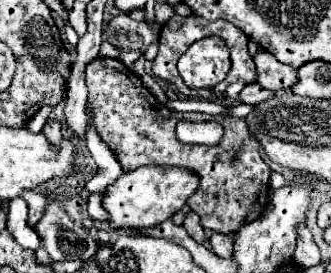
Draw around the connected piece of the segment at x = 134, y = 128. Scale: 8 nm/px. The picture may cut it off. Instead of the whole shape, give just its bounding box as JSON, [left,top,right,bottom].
[86,57,272,233]

